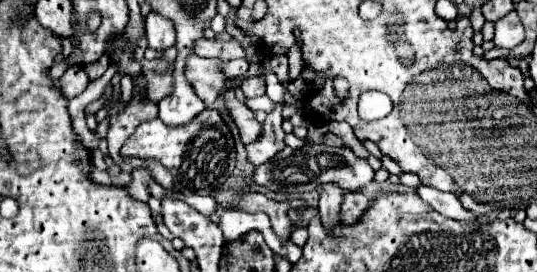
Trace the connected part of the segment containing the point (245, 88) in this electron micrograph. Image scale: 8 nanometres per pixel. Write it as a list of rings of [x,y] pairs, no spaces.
[[[248,77],[248,79],[244,79],[242,85],[240,85],[240,91],[244,93],[246,99],[252,99],[252,97],[264,95],[264,91],[266,91],[264,77]]]

